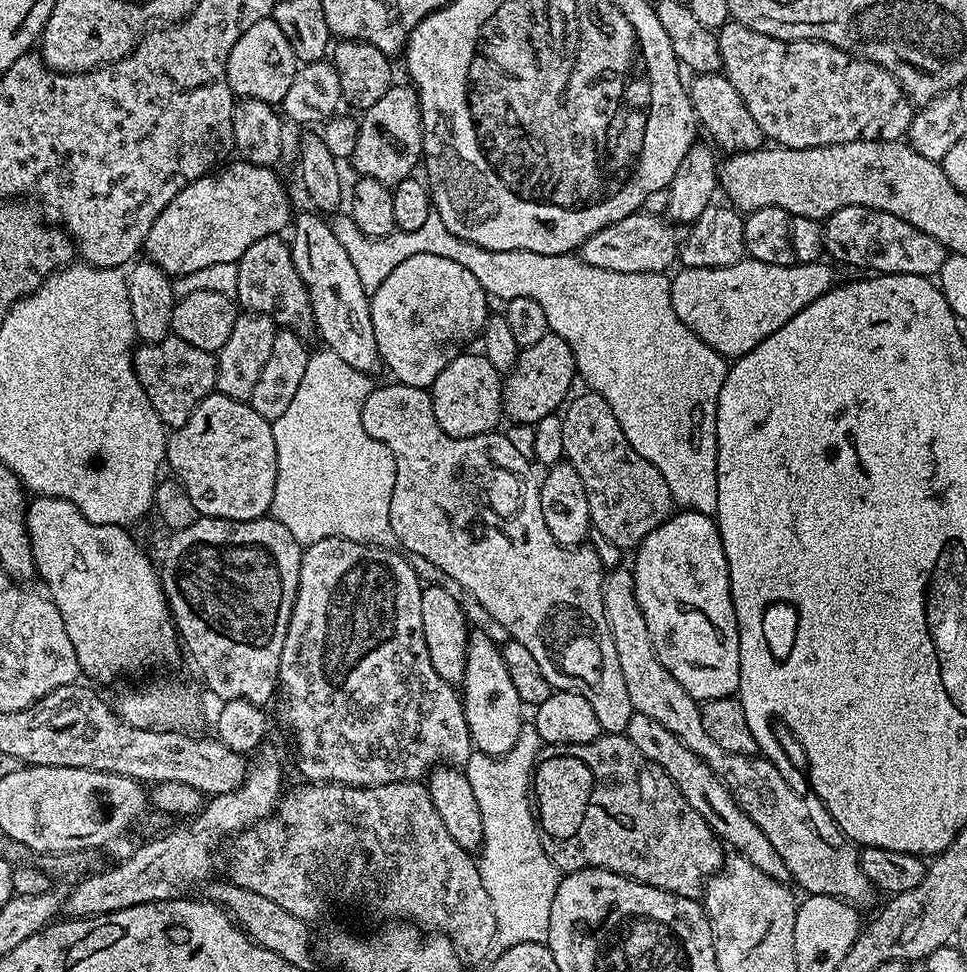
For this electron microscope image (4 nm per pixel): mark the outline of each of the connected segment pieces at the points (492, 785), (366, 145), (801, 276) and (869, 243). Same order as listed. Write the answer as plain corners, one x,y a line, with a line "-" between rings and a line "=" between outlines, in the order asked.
521,723
517,741
505,756
488,756
485,752
473,751
466,765
466,775
470,786
474,786
474,798
478,798
478,810
482,814
482,830
484,843
478,849
478,863
482,876
482,886
486,886
486,894
490,894
490,906
494,906
496,919
497,949
518,946
522,942
543,944
547,941
550,930
550,906
554,902
554,894
560,885
560,876
554,862
542,850
540,830
536,827
534,804
530,799
532,770
536,766
536,756
542,747
542,741
535,723
=
393,83
382,99
374,106
363,109
357,126
357,142
350,159
350,165
357,177
374,178
378,182
394,186
400,180
407,180
422,164
424,155
424,127
420,99
411,83
=
745,258
734,262
734,266
721,268
681,267
680,273
671,277
674,314
678,314
680,321
690,330
694,330
694,334
698,334
698,338
702,338
702,342
706,342
706,346
713,348
718,355
725,358
739,358
754,350
754,346
770,338
774,330
786,326
786,322
794,318
794,314
810,306
810,302
822,298
822,294
826,294
834,287
833,265
824,263
771,264
=
846,206
842,210
838,210
833,214
833,216
828,217
827,220
823,221
822,248
827,255
829,252
829,254
833,256
831,259
835,261
837,265
840,263
849,264
852,268
868,268
864,270
867,270
872,274
887,274
889,276
893,276
894,274
914,274
915,276
926,276
932,278
940,273
946,259
946,250
934,238
930,238
930,234
922,234
922,230
918,230
914,226
910,226
910,222
902,222
902,218
894,218
894,214
883,212
882,210
874,210
873,208
867,208
866,206

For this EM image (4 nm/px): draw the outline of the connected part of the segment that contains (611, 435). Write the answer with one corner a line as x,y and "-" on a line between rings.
588,390
575,396
567,401
560,416
563,459
578,470
578,478
582,478
582,486
586,486
586,502
590,502
595,535
606,538
615,548
635,549
650,530
672,515
672,486
654,465
630,446
626,434
622,434
622,426
618,426
618,418
614,418
614,410
610,410
610,402
606,402
602,394

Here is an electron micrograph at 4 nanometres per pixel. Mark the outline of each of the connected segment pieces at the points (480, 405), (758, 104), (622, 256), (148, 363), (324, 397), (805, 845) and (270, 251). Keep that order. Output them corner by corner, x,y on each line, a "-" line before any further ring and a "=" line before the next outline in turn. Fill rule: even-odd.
465,350
434,378
431,386
434,418
446,434
459,440
469,440
474,434
486,434
502,420
502,373
494,370
479,351
=
735,22
722,25
716,32
716,37
718,38
722,75
728,79
730,86
734,86
734,90
738,90
746,110
750,110
754,122
758,122
761,137
768,139
769,136
772,139
769,141
773,145
781,148
828,148
831,144
845,144
846,142
858,142
859,140
900,140
907,137
908,128
911,126
914,115
914,105
905,96
900,88
900,83
880,64
864,60
861,56
853,56
852,53
842,50
838,46
830,46
826,42
818,42
817,40
779,40
778,38
770,38
766,34
758,34
758,30
750,30
746,26
=
641,210
598,230
582,245
582,259
590,266
615,272
659,272
667,273
668,267
678,260
682,243
681,233
676,233
667,219
659,220
656,216
647,216
=
171,334
156,344
141,343
135,349
132,364
136,368
138,382
142,382
142,390
146,390
146,398
150,398
150,406
154,406
158,418
168,430
182,427
186,418
194,414
198,402
216,391
216,356
206,350
198,350
198,346
190,346
190,342
182,342
182,338
=
327,350
313,351
308,357
306,374
298,385
294,402
282,418
272,421
276,447
276,489
270,509
271,515
302,546
322,538
346,538
363,544
392,546
396,535
390,526
390,498
394,494
396,459
382,442
370,438
362,426
362,406
374,384
369,373
346,366
338,354
=
613,567
605,575
604,584
600,589
602,590
606,626
610,626
610,634
614,638
614,650
618,650
618,666
622,666
622,679
626,682
626,691
630,693
632,711
641,712
662,722
662,726
666,726
666,730
670,730
670,734
674,734
674,738
678,738
678,742
682,742
687,748
694,750
694,754
698,754
698,758
702,758
706,762
706,766
710,766
710,770
714,770
716,777
725,784
728,793
735,798
741,810
754,822
754,826
758,826
758,830
762,830
762,834
766,834
766,838
770,838
770,846
774,846
774,850
778,850
791,879
793,881
796,879
805,888
805,893
813,896
836,896
839,900
846,900
853,906
861,906
860,904
866,903
871,898
872,892
874,893
874,885
868,881
866,874
862,874
857,845
849,840
844,831
834,822
827,806
815,794
803,796
802,793
795,792
788,785
789,777
783,776
778,770
778,766
774,766
763,756
759,754
743,756
724,752
722,746
716,745
706,735
706,730
702,730
700,704
693,700
690,694
686,694
686,690
682,690
682,686
678,686
678,682
674,682
670,670
666,670
666,666
662,666
662,662
658,662
658,654
654,654
654,642
650,642
650,630
646,630
646,618
642,618
642,608
638,606
634,594
631,567
=
273,234
258,238
250,250
236,261
238,286
235,299
241,309
261,312
269,316
281,329
297,332
301,338
311,337
314,332
314,314
310,306
310,294
294,270
294,258
289,241
283,235
-
284,239
284,240
283,240

